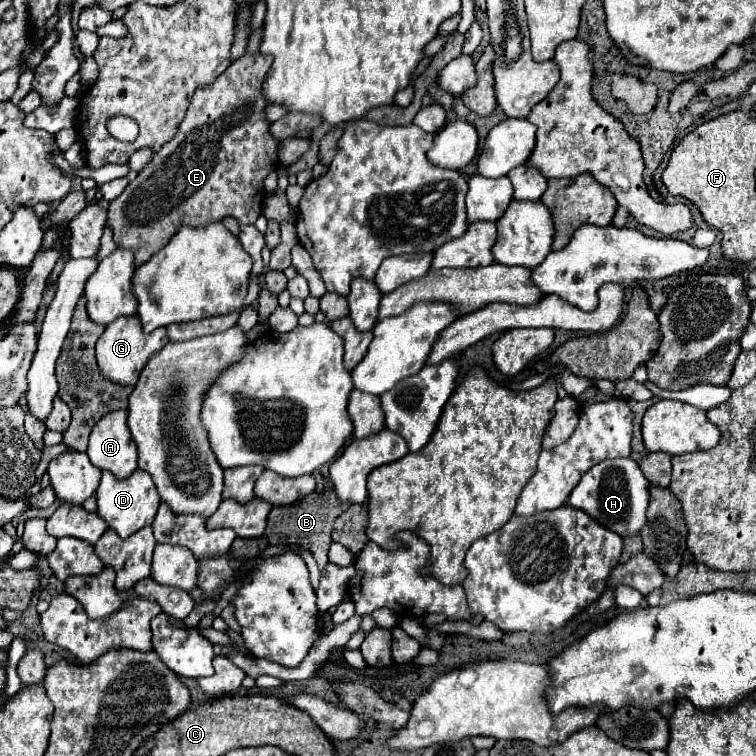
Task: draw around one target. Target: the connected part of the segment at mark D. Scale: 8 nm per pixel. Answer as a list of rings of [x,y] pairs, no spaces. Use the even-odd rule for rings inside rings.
[[[135,470],[129,478],[125,480],[115,480],[115,476],[111,472],[103,472],[103,478],[101,478],[101,484],[97,488],[97,504],[99,504],[99,510],[97,514],[109,524],[111,530],[115,530],[121,538],[127,538],[131,536],[133,532],[141,530],[143,526],[151,524],[155,514],[157,514],[157,508],[159,508],[159,494],[155,490],[155,484],[151,480],[151,476],[143,470]]]

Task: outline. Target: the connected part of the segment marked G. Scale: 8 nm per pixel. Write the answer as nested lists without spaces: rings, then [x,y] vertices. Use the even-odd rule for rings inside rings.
[[[131,316],[131,318],[119,318],[119,322],[113,322],[111,326],[105,328],[103,336],[97,342],[97,366],[103,378],[111,380],[113,384],[121,384],[121,386],[133,386],[141,374],[141,370],[145,368],[145,364],[149,362],[149,358],[153,354],[157,354],[165,344],[167,344],[167,332],[163,330],[155,330],[155,334],[147,334],[147,338],[143,338],[143,332],[139,330],[139,318]]]

